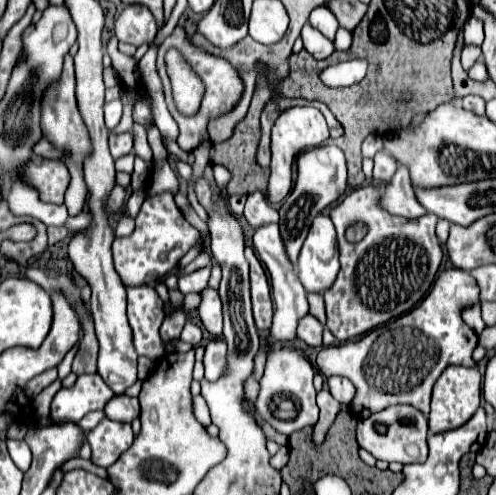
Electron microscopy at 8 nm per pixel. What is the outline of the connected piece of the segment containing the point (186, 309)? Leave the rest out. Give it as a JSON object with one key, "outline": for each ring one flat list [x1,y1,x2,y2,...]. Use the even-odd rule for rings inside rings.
{"outline":[[189,293,189,295,183,297,183,305,181,305,181,309,183,309,183,313,187,315,187,313,195,311,195,309,199,307,199,303,201,303,201,293]]}

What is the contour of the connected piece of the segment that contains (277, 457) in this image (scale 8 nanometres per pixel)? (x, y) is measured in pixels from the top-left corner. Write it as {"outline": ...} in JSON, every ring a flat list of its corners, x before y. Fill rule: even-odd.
{"outline":[[280,447,278,452,271,457,271,465,280,471,289,461,289,449,288,447]]}

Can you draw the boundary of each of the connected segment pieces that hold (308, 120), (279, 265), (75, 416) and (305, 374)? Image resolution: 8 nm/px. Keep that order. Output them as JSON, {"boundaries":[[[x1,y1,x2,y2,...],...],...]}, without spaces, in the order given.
{"boundaries":[[[291,107,291,109,285,109,277,117,277,121,271,129,271,173,277,173,277,175,281,173,281,201,289,195,289,191,293,187,291,167,293,167,293,161,299,155,299,151,323,145,327,139,329,139,329,127,325,123,323,113,315,107]],[[269,223,263,225,255,231,253,235,253,247,259,253,257,257,261,259,261,263,267,267,269,275,271,275,271,289,273,289,273,307,275,307,275,315,273,315,273,325,271,325,271,337,269,343,281,343,281,341,289,341,295,339,295,327,297,327,297,319,305,317,309,307,307,307,307,295,305,289,297,277,297,269,295,265,289,261,287,253,285,253,285,245,279,233,279,225,277,223]],[[79,375,73,387,61,387,51,403,51,417,57,423,79,421,89,411,103,409,113,391,99,375]],[[273,349,267,353,267,363,263,377,259,379,259,397,255,401,257,413,283,435,291,435,307,425,315,425,319,419,319,407,315,403,315,387,313,387,313,367,305,359,299,349]]]}

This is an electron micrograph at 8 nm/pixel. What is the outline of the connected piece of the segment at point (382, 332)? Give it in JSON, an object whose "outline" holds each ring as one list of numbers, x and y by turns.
{"outline":[[447,269,435,279,419,307,375,327,357,341,323,347,317,355,317,367,325,377,343,375,351,379,357,393,349,411,355,419,397,403,413,405,423,415,429,415,431,389,443,369,449,365,475,365,471,353,477,347,477,335,461,317,463,309,475,303,479,303,479,287,471,273,465,269]]}

